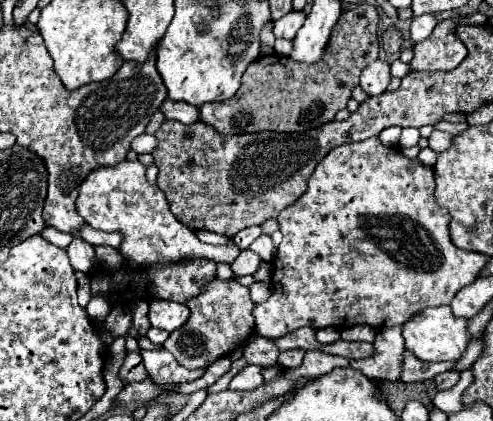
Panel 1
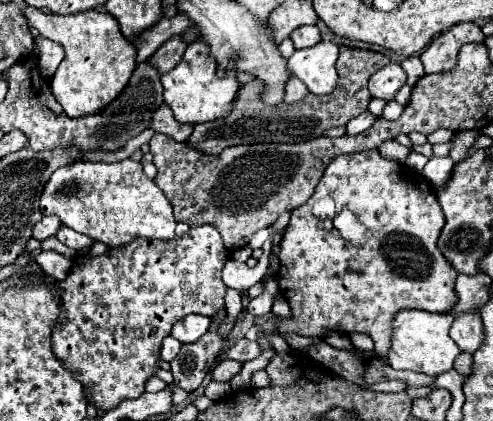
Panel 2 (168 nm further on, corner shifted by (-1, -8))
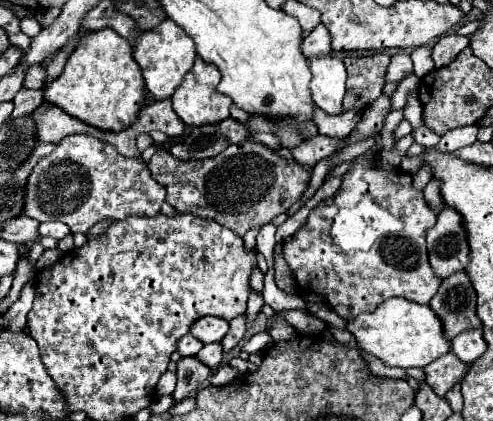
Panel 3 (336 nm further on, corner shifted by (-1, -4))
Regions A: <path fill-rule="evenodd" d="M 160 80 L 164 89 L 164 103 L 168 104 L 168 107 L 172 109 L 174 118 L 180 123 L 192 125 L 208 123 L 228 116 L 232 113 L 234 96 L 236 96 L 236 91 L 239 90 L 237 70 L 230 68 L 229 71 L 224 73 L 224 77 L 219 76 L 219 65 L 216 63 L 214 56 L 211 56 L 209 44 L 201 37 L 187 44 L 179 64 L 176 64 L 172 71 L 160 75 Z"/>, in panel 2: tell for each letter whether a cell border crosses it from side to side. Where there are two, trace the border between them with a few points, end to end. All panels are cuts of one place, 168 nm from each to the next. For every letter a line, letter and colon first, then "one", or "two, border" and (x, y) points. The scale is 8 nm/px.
A: one

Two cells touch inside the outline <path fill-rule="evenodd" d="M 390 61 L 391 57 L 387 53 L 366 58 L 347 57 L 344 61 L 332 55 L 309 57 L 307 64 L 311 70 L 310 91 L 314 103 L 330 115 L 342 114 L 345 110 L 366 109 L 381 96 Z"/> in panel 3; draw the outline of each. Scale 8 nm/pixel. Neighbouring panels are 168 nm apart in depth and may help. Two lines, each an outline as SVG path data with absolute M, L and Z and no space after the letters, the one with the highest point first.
M378 53L366 58L347 57L344 61L347 70L344 111L366 109L381 96L391 57L387 53Z
M328 55L309 57L307 64L311 70L310 91L316 106L326 114L342 114L347 81L345 61Z

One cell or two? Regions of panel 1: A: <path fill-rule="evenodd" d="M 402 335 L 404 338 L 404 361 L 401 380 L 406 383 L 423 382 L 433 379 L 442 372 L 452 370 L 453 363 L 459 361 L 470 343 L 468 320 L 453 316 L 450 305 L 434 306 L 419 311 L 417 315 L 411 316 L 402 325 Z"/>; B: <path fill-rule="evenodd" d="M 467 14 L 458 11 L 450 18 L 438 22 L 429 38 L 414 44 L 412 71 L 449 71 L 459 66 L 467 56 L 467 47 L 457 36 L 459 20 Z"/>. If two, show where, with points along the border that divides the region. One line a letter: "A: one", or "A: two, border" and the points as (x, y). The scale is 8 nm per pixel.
A: two, border (404, 351), (410, 351), (416, 357), (428, 362), (437, 364), (441, 361), (453, 362)
B: one

